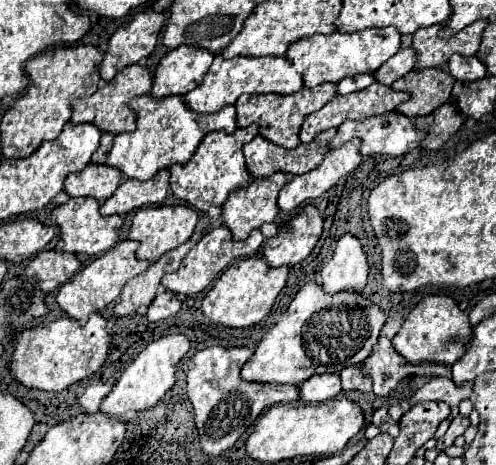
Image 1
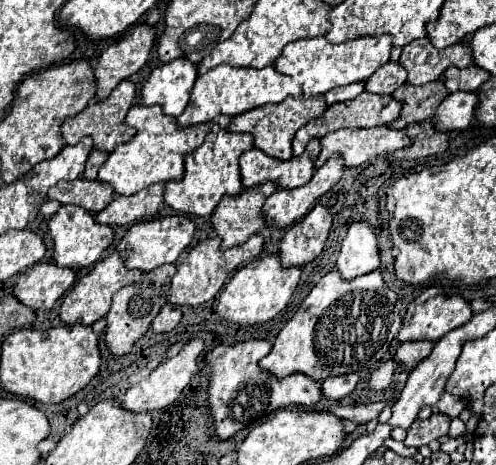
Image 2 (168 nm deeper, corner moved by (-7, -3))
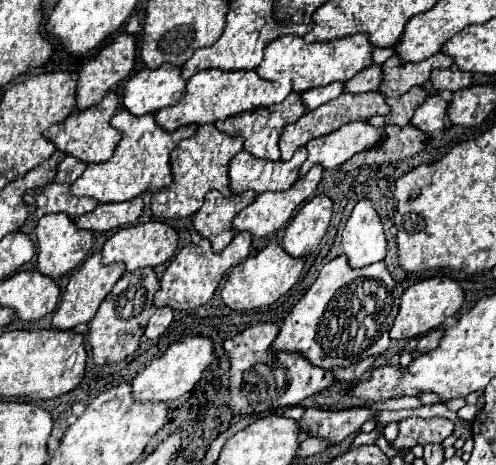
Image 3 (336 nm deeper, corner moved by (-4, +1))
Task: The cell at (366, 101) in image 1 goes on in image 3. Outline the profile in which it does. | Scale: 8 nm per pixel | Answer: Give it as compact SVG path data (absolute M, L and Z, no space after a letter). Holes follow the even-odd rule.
M376 91L362 93L362 95L342 93L340 97L336 97L336 99L328 101L328 103L324 103L324 105L320 105L318 109L306 111L296 123L290 123L290 125L284 127L282 137L280 137L280 143L278 143L278 145L280 145L280 153L282 153L280 159L282 159L282 161L288 161L298 147L306 145L308 141L312 141L312 139L316 139L316 137L324 137L324 135L340 129L340 127L346 125L346 123L366 121L366 119L372 117L372 115L388 115L388 113L390 113L390 109L388 109L388 105L386 105L386 99L380 97L380 93L376 93Z

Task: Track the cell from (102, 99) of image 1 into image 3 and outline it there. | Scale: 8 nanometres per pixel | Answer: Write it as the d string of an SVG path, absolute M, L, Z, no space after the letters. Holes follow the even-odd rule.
M108 93L98 105L86 111L72 111L64 123L56 123L44 131L44 137L56 145L58 151L80 159L82 163L104 163L112 157L116 143L120 141L120 133L110 127L110 119L118 109L118 95Z

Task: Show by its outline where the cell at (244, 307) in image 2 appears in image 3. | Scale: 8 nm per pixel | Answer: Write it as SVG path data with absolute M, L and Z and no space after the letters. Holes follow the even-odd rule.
M270 243L258 255L248 257L230 271L222 287L222 299L230 309L238 309L238 311L272 305L298 281L302 267L304 267L304 259L290 257L278 243Z

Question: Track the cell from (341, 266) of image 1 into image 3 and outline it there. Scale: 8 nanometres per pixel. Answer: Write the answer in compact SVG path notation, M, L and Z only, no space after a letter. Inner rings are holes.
M364 197L354 207L342 231L342 253L352 267L366 267L386 255L386 237L378 213Z

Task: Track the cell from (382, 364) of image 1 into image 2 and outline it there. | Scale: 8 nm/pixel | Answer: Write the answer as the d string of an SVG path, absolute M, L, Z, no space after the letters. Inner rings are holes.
M413 341L413 343L401 343L399 349L393 355L393 361L401 367L409 367L413 369L423 357L427 357L433 349L431 341Z

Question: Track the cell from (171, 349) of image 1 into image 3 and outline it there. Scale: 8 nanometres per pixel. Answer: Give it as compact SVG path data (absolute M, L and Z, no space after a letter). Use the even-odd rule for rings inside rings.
M190 335L182 341L174 341L166 353L158 359L154 359L144 371L140 371L132 381L132 395L138 401L174 401L188 393L202 377L204 369L216 359L212 339Z

